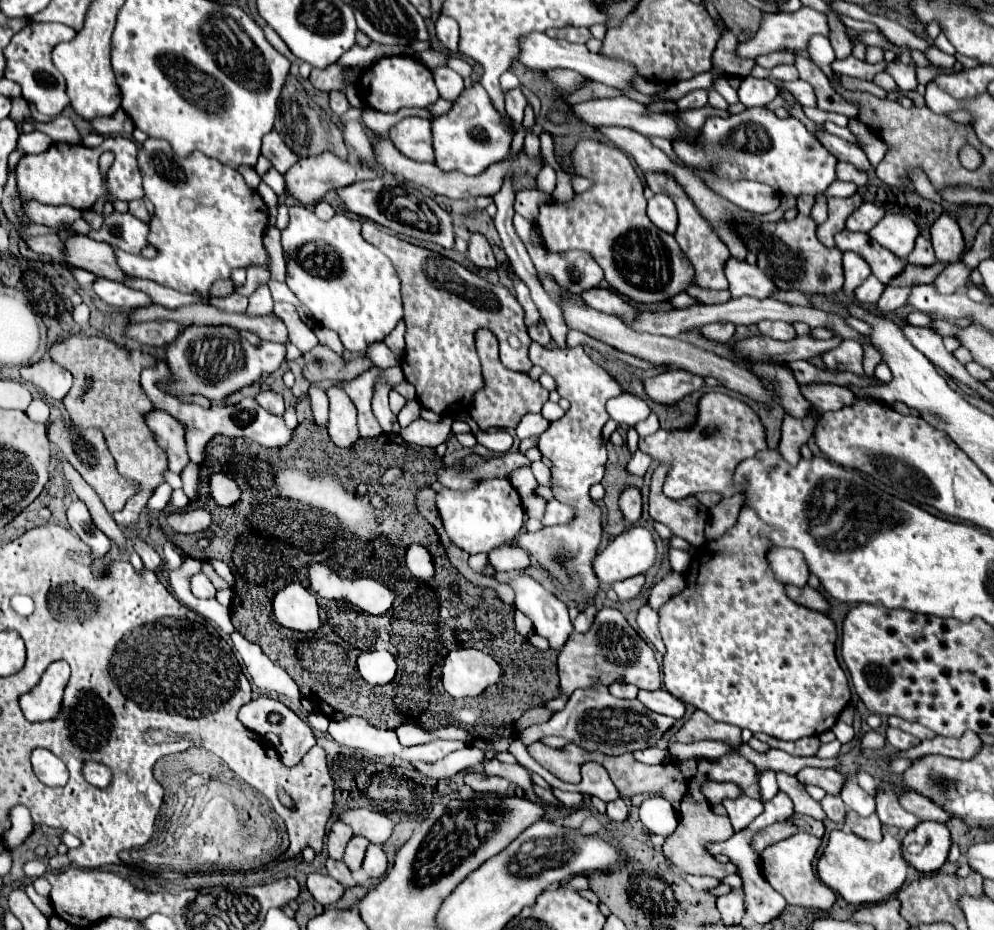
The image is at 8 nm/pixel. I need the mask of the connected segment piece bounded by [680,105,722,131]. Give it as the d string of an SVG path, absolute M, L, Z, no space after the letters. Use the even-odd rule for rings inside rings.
M710 105L702 107L702 109L696 109L696 111L686 111L686 113L680 113L680 119L694 131L700 131L706 123L708 117L714 117L714 115L722 115L720 109L714 109Z

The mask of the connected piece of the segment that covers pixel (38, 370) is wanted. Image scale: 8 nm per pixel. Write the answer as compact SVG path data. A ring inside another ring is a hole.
M42 359L34 365L20 367L20 375L24 381L32 383L48 397L62 401L72 387L72 375L52 359Z

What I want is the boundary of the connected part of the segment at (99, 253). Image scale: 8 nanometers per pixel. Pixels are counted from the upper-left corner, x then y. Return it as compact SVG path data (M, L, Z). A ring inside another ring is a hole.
M76 235L64 241L64 255L66 255L66 261L72 263L74 267L88 269L98 277L118 281L118 283L126 279L126 273L122 273L116 263L114 247L110 247L104 241L98 243L88 239L86 235Z

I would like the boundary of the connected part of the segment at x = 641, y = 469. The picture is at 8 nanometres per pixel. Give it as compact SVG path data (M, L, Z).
M636 451L636 455L632 457L632 461L626 465L628 473L638 475L638 477L644 477L644 473L646 473L648 467L650 467L650 457L646 457L646 455L640 453L640 451Z

